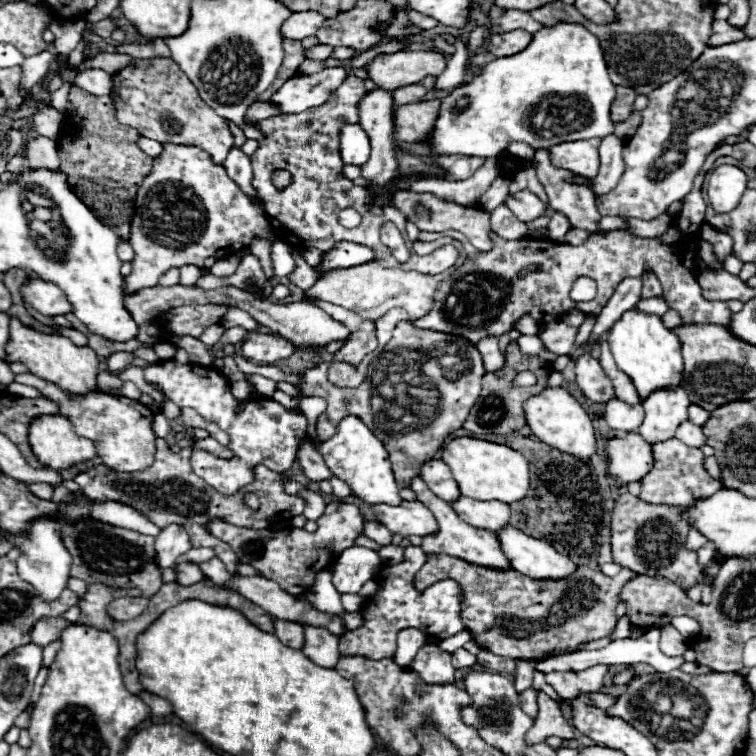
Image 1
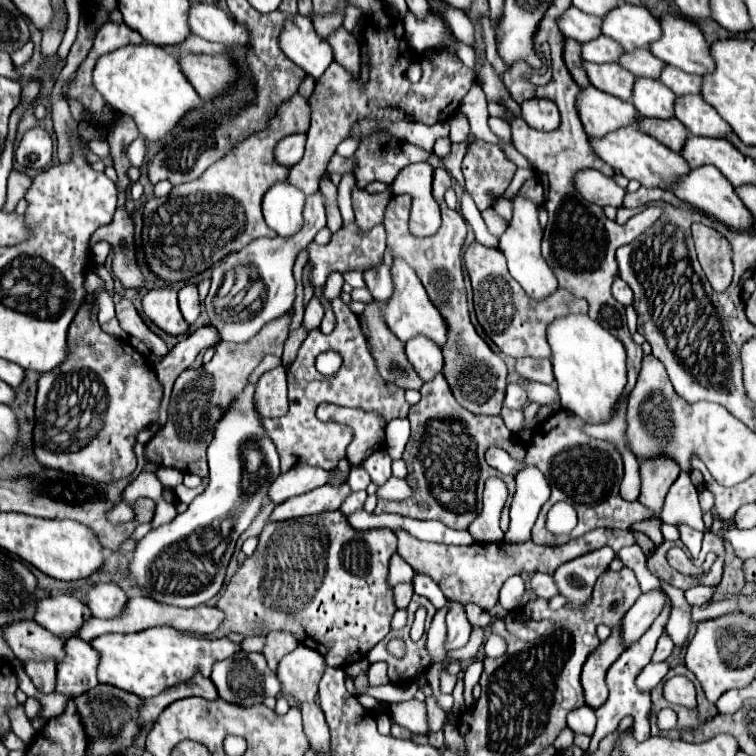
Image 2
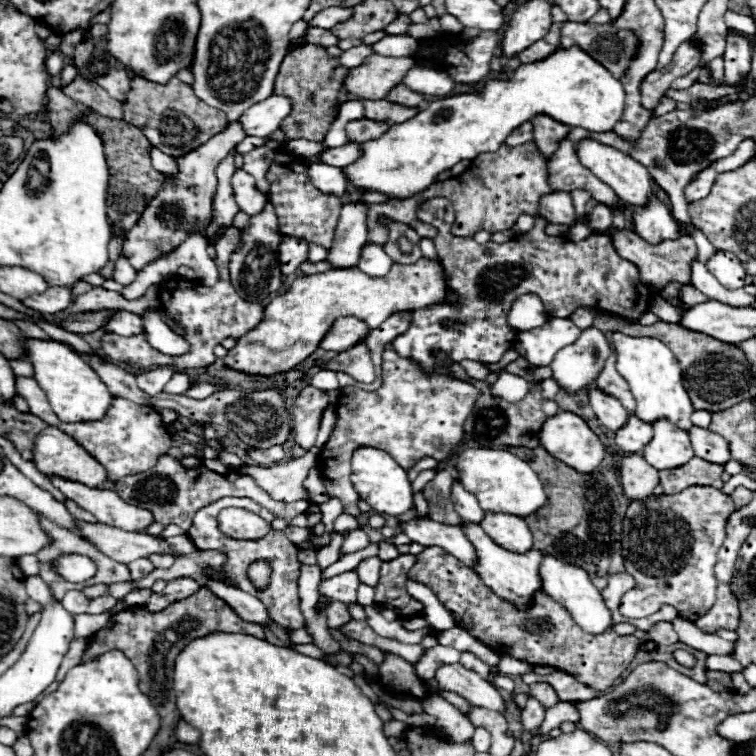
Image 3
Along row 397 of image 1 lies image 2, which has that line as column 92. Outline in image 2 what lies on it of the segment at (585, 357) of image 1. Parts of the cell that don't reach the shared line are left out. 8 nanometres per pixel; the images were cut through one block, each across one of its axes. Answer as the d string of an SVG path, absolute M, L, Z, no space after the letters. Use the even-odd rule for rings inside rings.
M100 582L88 590L86 600L92 616L108 618L108 616L118 616L120 608L124 608L124 600L128 598L118 584Z

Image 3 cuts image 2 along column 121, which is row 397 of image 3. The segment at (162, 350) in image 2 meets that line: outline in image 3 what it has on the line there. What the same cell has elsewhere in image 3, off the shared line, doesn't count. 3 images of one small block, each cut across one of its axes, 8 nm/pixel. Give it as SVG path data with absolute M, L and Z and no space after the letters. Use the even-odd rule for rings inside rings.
M306 386L292 402L292 432L300 448L310 450L316 446L316 436L320 430L322 410L328 406L328 398L322 390Z

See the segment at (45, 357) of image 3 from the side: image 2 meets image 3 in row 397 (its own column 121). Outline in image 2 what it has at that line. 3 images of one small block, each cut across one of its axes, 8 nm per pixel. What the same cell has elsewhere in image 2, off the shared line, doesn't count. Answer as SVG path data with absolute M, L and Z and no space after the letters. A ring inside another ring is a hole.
M128 44L98 58L94 66L94 88L112 108L132 116L140 134L148 140L162 140L190 108L202 106L200 96L180 72L178 60L166 48L154 44Z

